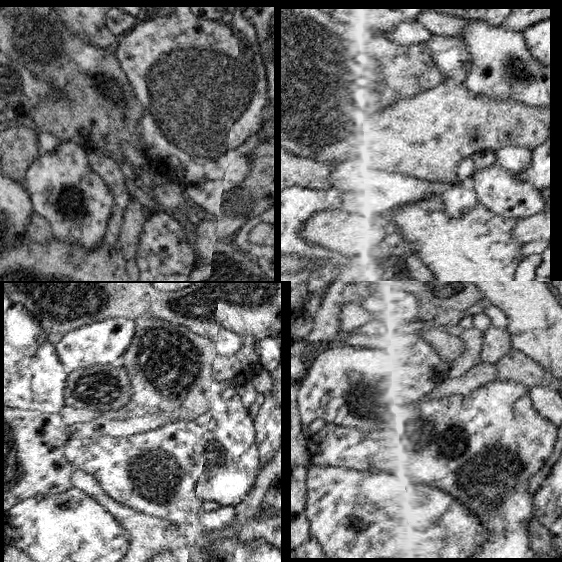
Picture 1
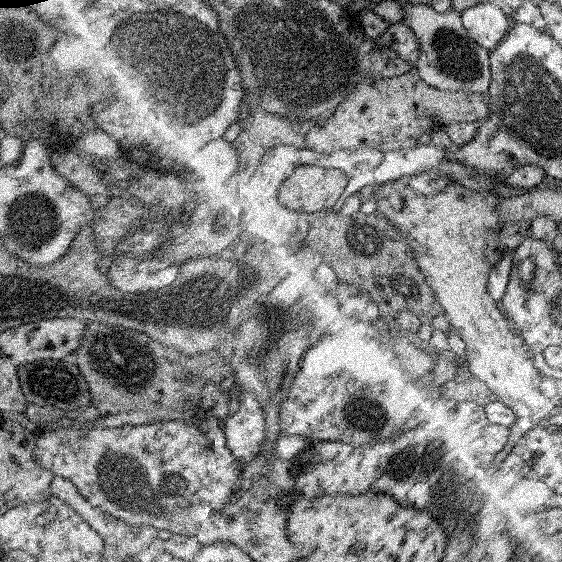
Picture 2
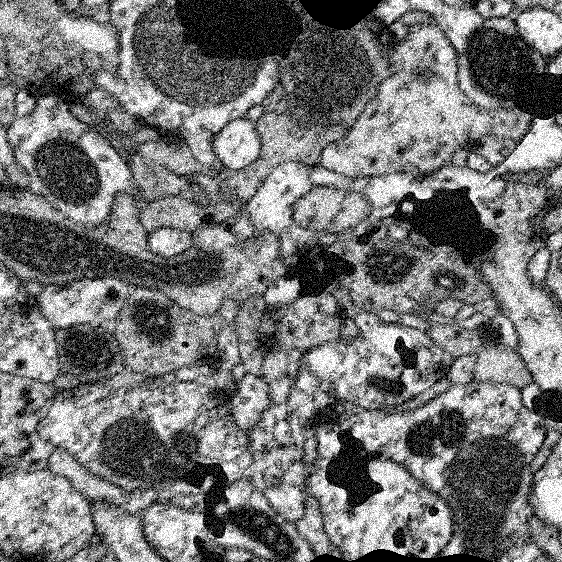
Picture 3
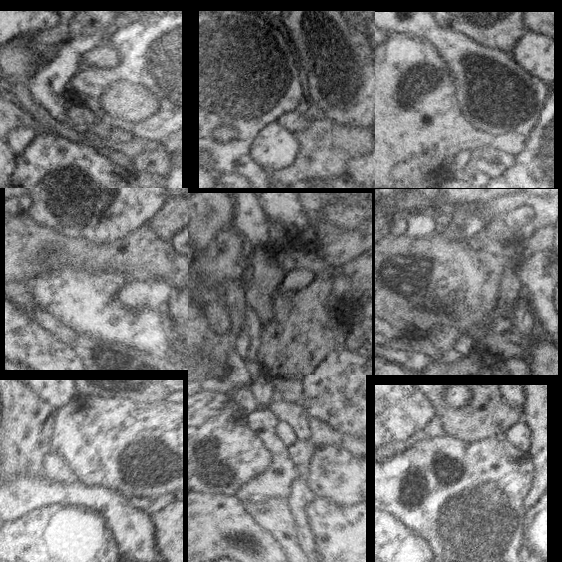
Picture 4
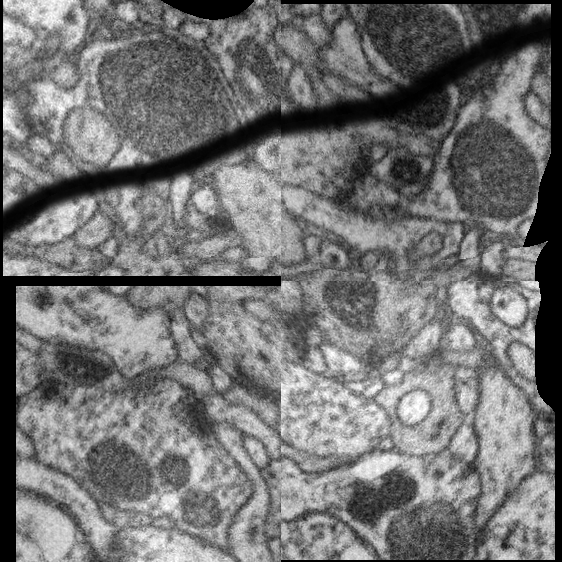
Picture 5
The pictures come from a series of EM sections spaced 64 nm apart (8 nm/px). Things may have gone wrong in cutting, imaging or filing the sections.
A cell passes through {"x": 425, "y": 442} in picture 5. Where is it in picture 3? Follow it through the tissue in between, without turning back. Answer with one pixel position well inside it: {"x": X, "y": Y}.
{"x": 495, "y": 362}

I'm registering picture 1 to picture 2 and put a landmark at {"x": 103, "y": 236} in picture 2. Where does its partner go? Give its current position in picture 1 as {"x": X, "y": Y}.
{"x": 133, "y": 235}

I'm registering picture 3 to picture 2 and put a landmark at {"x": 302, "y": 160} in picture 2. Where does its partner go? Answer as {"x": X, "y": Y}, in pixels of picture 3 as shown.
{"x": 319, "y": 182}

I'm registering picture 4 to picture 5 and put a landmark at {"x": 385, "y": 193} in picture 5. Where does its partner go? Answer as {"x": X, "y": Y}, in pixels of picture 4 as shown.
{"x": 471, "y": 181}

